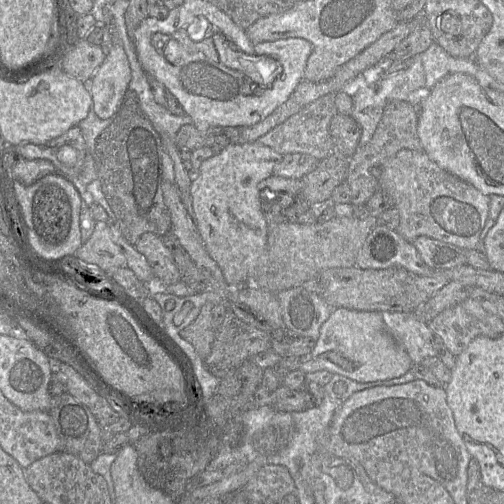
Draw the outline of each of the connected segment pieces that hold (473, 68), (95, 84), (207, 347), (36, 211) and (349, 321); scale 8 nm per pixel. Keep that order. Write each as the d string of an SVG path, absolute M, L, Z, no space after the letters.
M435 42L420 56L425 72L427 90L432 89L447 75L463 73L474 77L481 86L503 93L503 90L500 89L500 83L496 82L497 80L481 68L474 58L455 58Z
M105 17L106 58L89 81L83 82L91 94L93 110L102 120L119 111L131 81L131 70L120 41L113 37L113 20Z
M213 303L204 304L197 318L180 332L181 337L195 348L203 360L210 354L214 340L213 306Z
M59 172L48 174L40 179L40 188L36 191L32 203L34 229L43 242L51 245L61 244L67 237L71 225L71 208L58 185L74 185Z
M335 308L322 324L318 340L310 358L332 374L367 383L390 380L407 373L413 362L407 351L400 346L387 330L381 311L357 311Z

